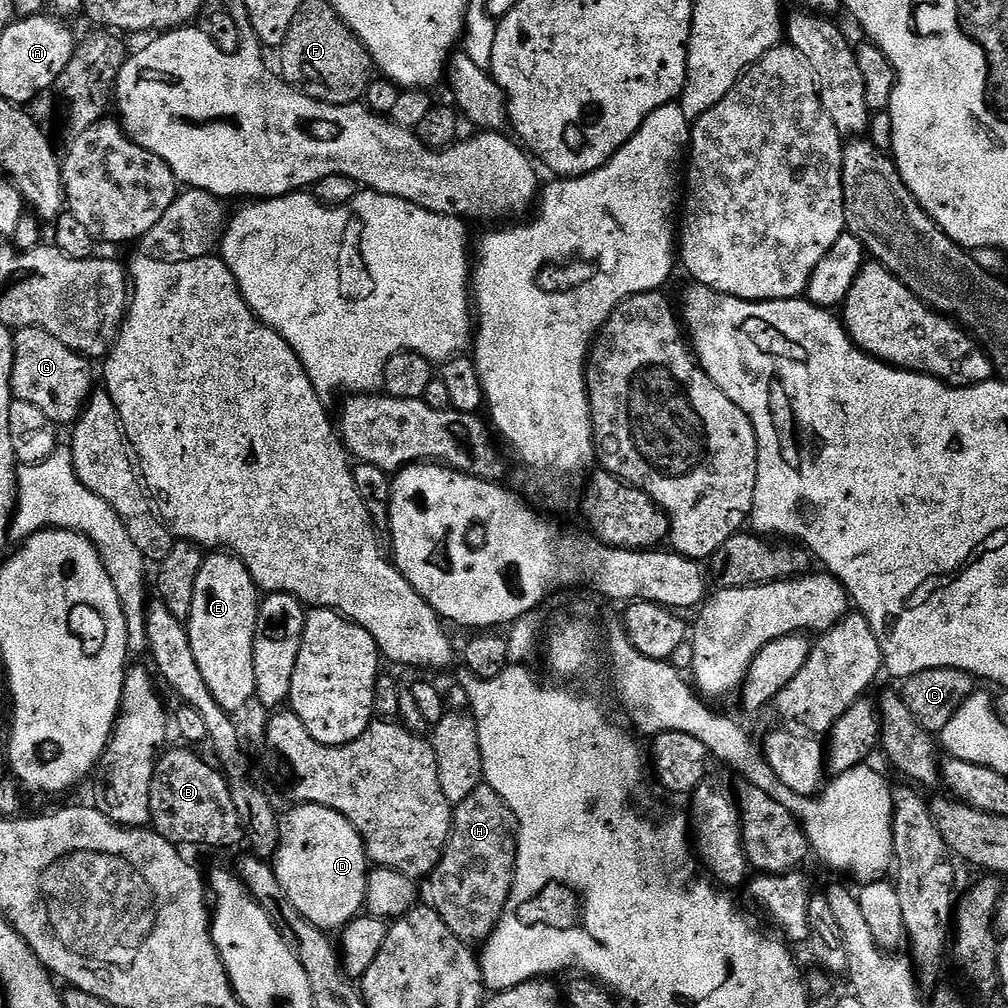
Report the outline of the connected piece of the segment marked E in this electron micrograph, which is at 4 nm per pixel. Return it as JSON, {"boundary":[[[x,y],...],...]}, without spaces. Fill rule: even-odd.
{"boundary":[[[212,550],[205,555],[202,570],[198,570],[198,582],[194,582],[194,602],[186,623],[191,649],[206,684],[216,701],[233,714],[253,703],[256,694],[254,642],[261,599],[261,589],[256,587],[239,556],[228,550]]]}

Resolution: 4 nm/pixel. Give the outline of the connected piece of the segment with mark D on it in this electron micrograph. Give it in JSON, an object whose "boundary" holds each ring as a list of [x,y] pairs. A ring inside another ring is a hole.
{"boundary":[[[321,804],[295,805],[297,808],[287,817],[283,817],[280,826],[280,844],[276,847],[274,867],[276,877],[282,890],[290,898],[290,902],[314,926],[325,930],[343,929],[345,924],[355,920],[365,911],[366,886],[370,861],[364,849],[364,840],[358,830],[338,810],[327,808]]]}

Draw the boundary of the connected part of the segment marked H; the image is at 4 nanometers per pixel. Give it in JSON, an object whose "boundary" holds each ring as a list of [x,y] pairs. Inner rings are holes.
{"boundary":[[[486,783],[480,784],[470,798],[455,805],[452,813],[452,833],[444,847],[442,858],[431,874],[428,896],[431,908],[454,930],[454,934],[465,942],[483,942],[498,926],[506,902],[513,895],[512,878],[516,874],[516,815],[506,806],[503,798]]]}

